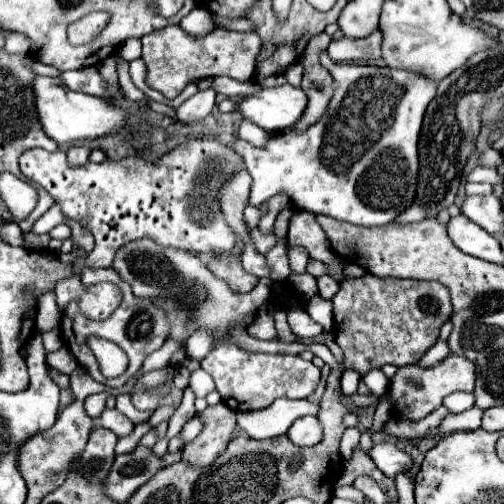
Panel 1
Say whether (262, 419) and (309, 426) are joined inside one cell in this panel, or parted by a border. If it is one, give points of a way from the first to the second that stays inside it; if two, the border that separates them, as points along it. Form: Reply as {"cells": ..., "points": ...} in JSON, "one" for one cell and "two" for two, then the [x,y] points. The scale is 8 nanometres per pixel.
{"cells":"two","points":[[287,434],[288,430],[290,429],[290,426],[292,426],[292,424],[294,424],[296,420],[303,418],[304,416],[316,417]]}

